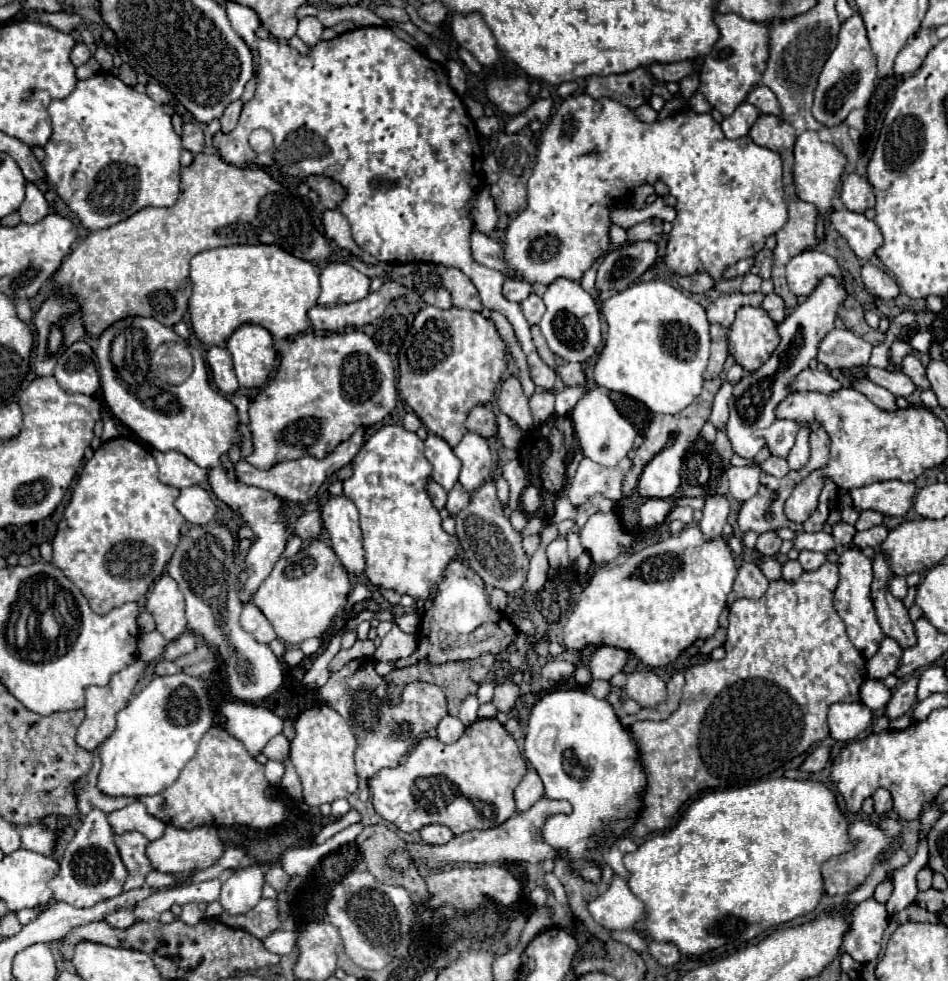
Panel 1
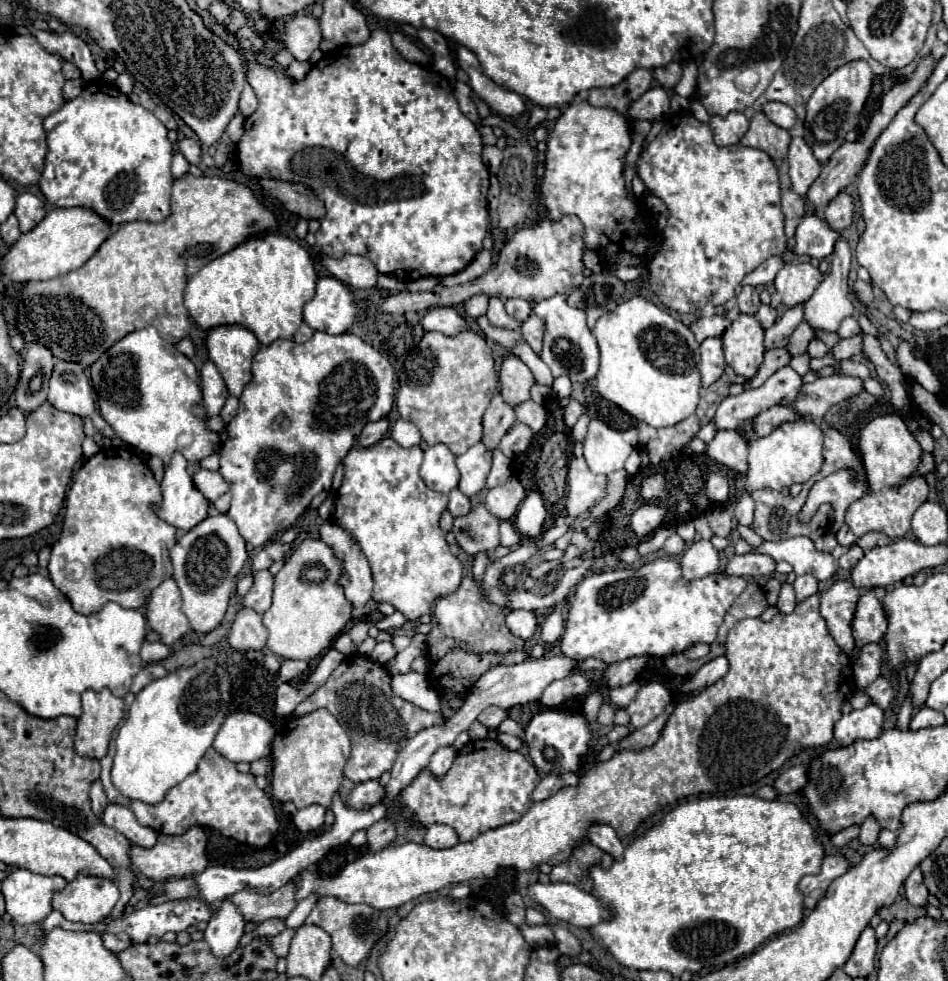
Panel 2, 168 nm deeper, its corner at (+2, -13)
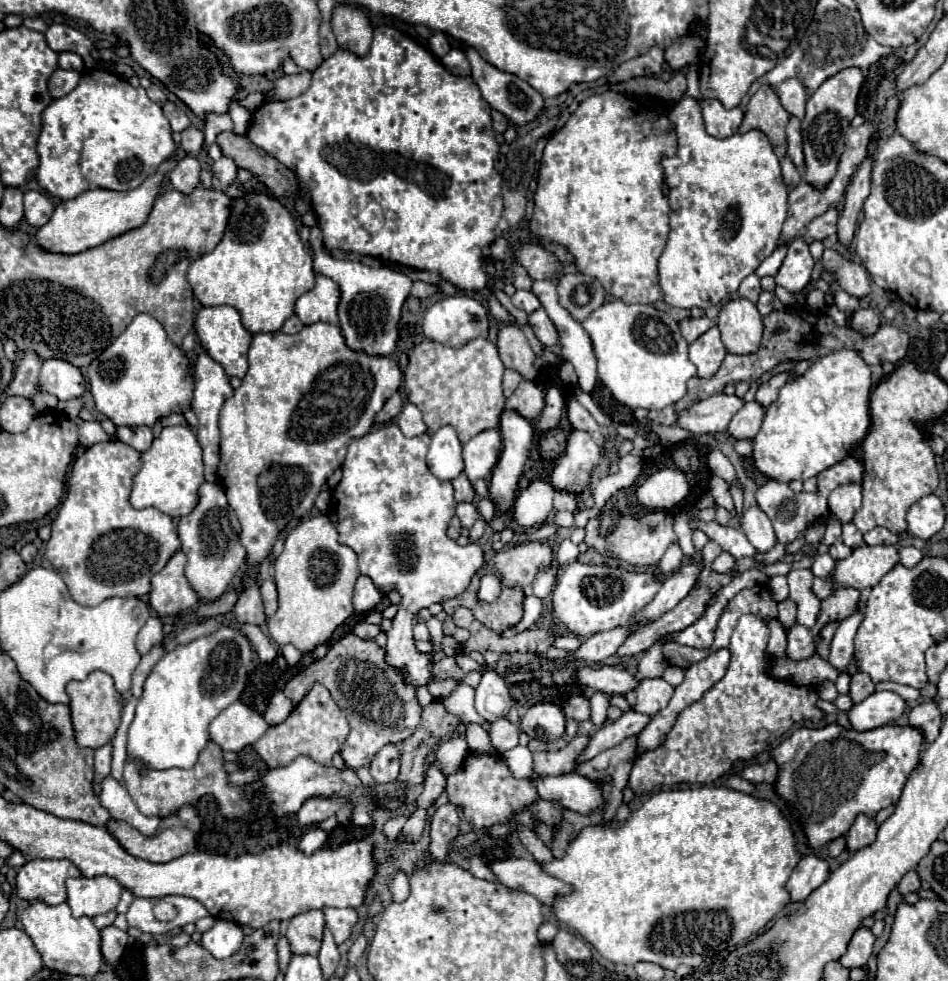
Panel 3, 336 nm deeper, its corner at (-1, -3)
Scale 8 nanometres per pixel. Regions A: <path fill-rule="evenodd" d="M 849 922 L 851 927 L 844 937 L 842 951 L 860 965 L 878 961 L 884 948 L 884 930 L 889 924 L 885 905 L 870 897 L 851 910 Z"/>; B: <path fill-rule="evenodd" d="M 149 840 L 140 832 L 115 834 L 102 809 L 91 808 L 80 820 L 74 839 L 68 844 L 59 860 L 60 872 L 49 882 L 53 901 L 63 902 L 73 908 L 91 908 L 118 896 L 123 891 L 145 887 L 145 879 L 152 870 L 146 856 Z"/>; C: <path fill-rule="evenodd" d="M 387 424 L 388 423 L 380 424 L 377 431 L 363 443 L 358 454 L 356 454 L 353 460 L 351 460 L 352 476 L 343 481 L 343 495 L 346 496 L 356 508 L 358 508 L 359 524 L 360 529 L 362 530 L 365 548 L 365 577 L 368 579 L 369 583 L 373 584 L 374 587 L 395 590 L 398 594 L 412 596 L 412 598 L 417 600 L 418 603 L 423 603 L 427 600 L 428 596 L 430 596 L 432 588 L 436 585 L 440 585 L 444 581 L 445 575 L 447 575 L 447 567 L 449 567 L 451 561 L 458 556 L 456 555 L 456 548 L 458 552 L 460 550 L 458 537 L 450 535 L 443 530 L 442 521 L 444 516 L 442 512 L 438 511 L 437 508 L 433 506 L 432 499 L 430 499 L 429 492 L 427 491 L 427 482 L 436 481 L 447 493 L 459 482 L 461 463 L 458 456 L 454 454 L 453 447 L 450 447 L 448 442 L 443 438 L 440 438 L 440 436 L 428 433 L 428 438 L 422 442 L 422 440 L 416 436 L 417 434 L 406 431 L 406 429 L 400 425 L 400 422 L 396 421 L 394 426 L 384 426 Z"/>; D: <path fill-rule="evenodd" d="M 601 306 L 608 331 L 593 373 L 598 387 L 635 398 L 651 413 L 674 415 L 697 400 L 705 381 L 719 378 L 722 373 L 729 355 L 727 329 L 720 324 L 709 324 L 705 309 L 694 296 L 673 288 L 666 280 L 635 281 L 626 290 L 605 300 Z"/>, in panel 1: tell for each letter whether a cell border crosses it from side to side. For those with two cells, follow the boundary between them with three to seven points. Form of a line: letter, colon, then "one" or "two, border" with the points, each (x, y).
A: one
B: two, border (114, 832), (113, 843), (127, 872), (123, 881), (123, 890)
C: two, border (424, 442), (423, 455), (432, 468), (431, 478), (433, 480)
D: two, border (711, 325), (708, 328), (710, 338), (708, 363), (702, 374), (705, 380)

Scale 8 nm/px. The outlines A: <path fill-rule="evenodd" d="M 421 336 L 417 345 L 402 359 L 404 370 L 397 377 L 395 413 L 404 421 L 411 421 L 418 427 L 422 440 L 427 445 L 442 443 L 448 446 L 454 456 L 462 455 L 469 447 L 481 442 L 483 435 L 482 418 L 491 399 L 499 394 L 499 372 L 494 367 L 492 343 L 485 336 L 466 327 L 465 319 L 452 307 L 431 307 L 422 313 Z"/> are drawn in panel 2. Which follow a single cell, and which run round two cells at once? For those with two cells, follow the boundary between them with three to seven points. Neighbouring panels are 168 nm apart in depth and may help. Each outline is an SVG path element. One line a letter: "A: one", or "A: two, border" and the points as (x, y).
A: two, border (466, 327), (455, 335), (445, 335), (436, 330), (422, 332)

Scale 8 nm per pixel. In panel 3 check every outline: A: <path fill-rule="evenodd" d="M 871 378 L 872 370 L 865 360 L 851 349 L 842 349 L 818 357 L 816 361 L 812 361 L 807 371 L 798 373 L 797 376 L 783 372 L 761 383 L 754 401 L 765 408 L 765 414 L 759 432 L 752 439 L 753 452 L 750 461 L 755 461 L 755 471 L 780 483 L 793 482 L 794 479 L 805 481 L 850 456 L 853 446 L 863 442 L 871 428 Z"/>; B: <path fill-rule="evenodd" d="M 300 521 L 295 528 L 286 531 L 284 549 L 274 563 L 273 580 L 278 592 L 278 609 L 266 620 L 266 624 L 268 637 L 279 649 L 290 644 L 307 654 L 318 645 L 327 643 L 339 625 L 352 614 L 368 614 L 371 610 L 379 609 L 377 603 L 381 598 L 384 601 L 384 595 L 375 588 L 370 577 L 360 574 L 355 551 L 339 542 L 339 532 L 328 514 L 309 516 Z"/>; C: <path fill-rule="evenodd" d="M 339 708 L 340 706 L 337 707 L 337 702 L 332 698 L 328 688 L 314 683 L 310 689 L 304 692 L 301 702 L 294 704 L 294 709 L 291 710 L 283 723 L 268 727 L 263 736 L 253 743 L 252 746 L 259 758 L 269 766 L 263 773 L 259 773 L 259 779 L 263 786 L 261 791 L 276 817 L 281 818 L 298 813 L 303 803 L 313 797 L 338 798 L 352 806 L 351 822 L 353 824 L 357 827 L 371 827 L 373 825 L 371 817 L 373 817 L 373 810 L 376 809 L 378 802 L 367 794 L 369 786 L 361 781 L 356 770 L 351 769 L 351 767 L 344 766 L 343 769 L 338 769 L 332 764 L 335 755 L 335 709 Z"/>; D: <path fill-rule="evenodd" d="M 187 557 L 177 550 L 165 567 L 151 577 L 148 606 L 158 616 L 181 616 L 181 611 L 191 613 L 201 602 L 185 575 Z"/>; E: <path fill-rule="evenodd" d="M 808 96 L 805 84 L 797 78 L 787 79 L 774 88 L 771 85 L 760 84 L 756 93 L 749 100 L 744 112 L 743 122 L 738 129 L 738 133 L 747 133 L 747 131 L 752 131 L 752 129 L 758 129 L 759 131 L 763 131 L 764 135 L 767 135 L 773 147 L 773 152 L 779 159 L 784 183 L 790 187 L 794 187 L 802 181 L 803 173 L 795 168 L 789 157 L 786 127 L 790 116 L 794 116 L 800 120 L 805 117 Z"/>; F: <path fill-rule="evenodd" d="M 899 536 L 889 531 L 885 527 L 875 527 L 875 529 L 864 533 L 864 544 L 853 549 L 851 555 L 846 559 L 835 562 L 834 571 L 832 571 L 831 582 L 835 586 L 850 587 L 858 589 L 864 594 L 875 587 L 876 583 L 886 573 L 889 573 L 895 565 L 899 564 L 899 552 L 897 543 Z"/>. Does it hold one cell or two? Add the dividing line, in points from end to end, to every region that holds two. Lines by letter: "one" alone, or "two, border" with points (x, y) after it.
A: two, border (794, 376), (789, 378), (780, 387), (778, 395), (765, 408)
B: two, border (360, 574), (356, 578), (351, 598), (354, 613)
C: two, border (332, 764), (321, 764), (308, 756), (298, 755), (282, 766), (269, 768)
D: one
E: two, border (774, 88), (780, 104), (790, 115)
F: two, border (864, 544), (894, 544), (896, 546)

